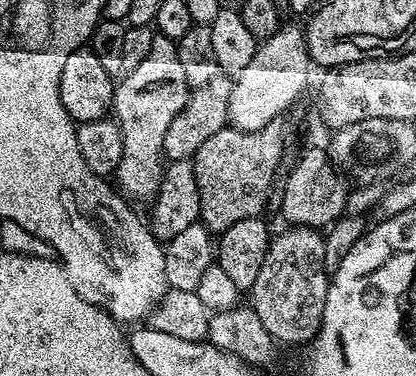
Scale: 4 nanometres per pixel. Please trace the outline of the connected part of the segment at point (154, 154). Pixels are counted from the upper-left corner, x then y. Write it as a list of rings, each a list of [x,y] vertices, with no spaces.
[[[157,33],[142,64],[127,71],[124,77],[119,79],[112,96],[111,113],[122,136],[122,160],[116,169],[114,182],[117,182],[115,185],[125,198],[151,200],[160,191],[166,158],[166,132],[170,132],[170,124],[174,124],[178,112],[186,108],[189,93],[186,71],[178,60],[176,42],[162,33]]]

